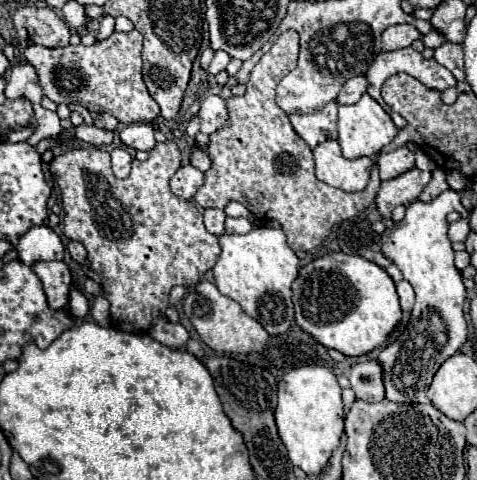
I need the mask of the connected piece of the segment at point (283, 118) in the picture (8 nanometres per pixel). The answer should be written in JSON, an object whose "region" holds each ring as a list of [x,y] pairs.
{"region":[[[283,32],[251,70],[245,96],[227,100],[231,124],[209,136],[209,148],[205,152],[213,164],[205,172],[205,184],[195,194],[195,200],[203,208],[225,208],[231,200],[241,202],[259,218],[277,220],[291,250],[307,252],[321,246],[335,224],[361,214],[373,202],[381,180],[377,176],[377,164],[363,192],[347,194],[315,178],[311,148],[297,136],[287,114],[275,104],[275,88],[295,68],[297,52],[297,32]]]}

